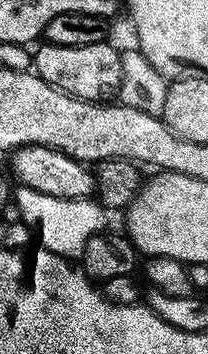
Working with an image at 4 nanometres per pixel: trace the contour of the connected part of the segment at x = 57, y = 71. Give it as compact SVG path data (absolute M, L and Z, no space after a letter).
M105 42L98 46L54 46L45 43L44 48L37 47L34 52L34 72L47 84L59 92L65 92L76 100L87 104L111 105L122 90L121 49L111 48Z

